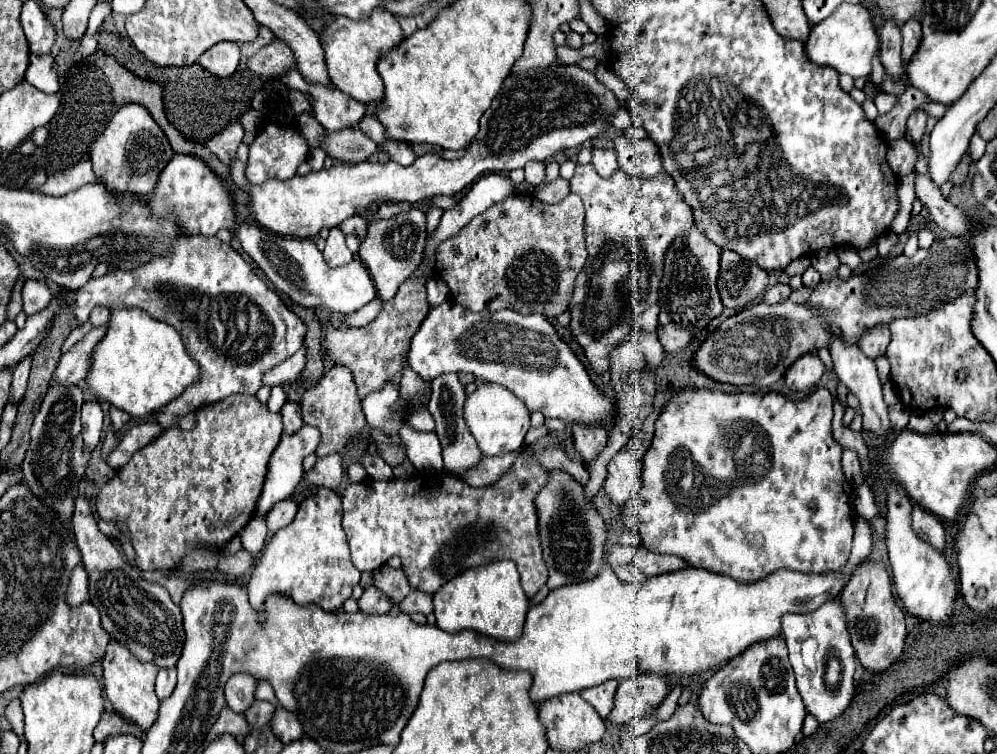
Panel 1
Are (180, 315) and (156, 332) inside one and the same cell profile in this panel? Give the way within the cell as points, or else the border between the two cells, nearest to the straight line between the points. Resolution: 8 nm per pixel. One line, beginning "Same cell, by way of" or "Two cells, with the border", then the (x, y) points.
Two cells, with the border (111, 310), (137, 307), (149, 313), (156, 321), (171, 325), (182, 336), (186, 351), (191, 354), (192, 359), (196, 361), (200, 369)

